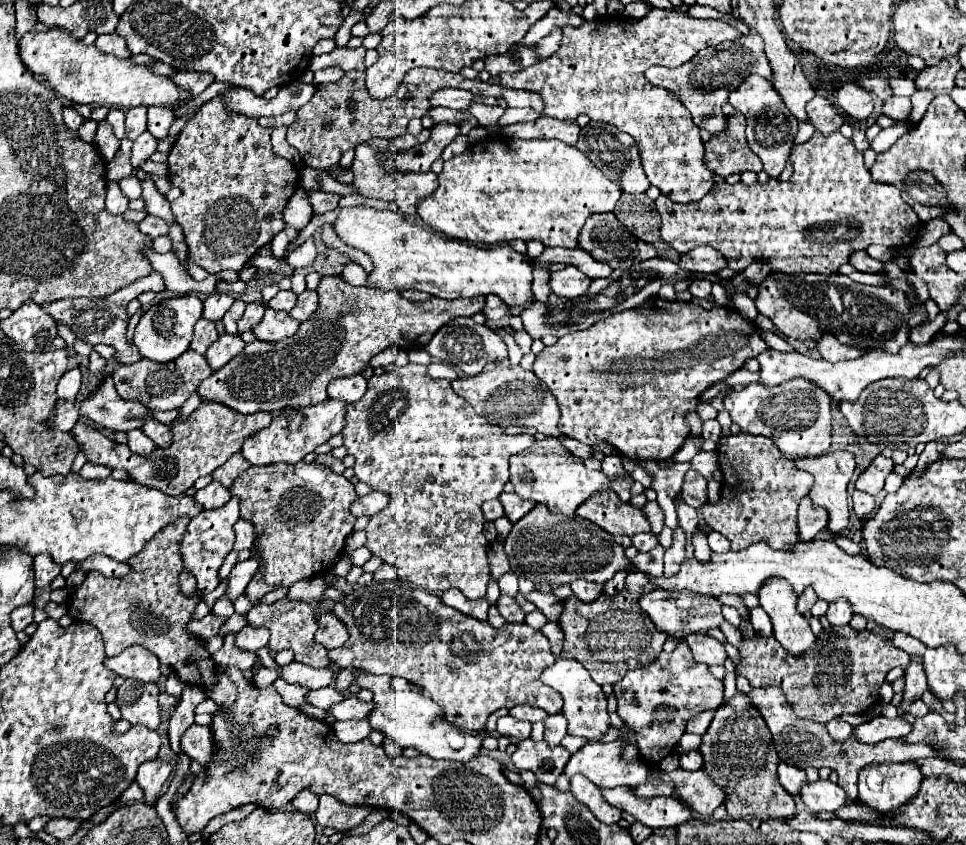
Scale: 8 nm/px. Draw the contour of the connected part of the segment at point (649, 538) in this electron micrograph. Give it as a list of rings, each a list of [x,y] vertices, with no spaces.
[[[649,532],[649,534],[635,534],[635,536],[631,538],[631,542],[633,542],[633,546],[635,546],[639,552],[647,552],[647,550],[651,550],[651,548],[657,544],[657,536],[655,536],[653,532]]]

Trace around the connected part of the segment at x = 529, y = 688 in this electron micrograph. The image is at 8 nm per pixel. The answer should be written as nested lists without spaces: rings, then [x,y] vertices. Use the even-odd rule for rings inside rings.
[[[397,580],[391,582],[371,582],[367,586],[355,588],[347,594],[345,602],[337,602],[333,612],[347,626],[349,640],[345,646],[329,652],[329,658],[339,668],[363,668],[371,674],[403,676],[407,682],[423,688],[431,698],[445,708],[445,718],[453,726],[473,732],[483,732],[487,718],[501,710],[513,708],[515,704],[531,704],[543,708],[547,714],[557,714],[563,706],[561,694],[545,686],[539,676],[555,662],[549,650],[549,640],[527,624],[505,624],[503,628],[493,628],[487,622],[469,618],[439,602],[437,594],[429,594],[421,588],[403,586]]]

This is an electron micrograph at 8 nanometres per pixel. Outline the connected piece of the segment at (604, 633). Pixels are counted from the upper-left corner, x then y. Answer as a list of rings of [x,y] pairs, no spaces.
[[[629,572],[625,580],[625,588],[615,594],[615,602],[609,602],[607,594],[601,594],[599,600],[581,602],[575,594],[571,594],[563,602],[563,612],[559,618],[561,630],[565,634],[563,642],[563,658],[579,660],[591,674],[597,684],[615,684],[629,670],[639,666],[647,666],[661,654],[665,640],[669,638],[665,632],[655,628],[649,616],[641,610],[639,598],[645,592],[655,590],[657,586],[649,576],[641,572]]]

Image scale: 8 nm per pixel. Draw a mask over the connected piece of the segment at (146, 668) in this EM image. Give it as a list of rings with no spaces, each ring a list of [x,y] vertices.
[[[139,644],[125,648],[117,656],[105,658],[105,666],[123,678],[135,678],[141,682],[157,682],[161,676],[155,654]]]

